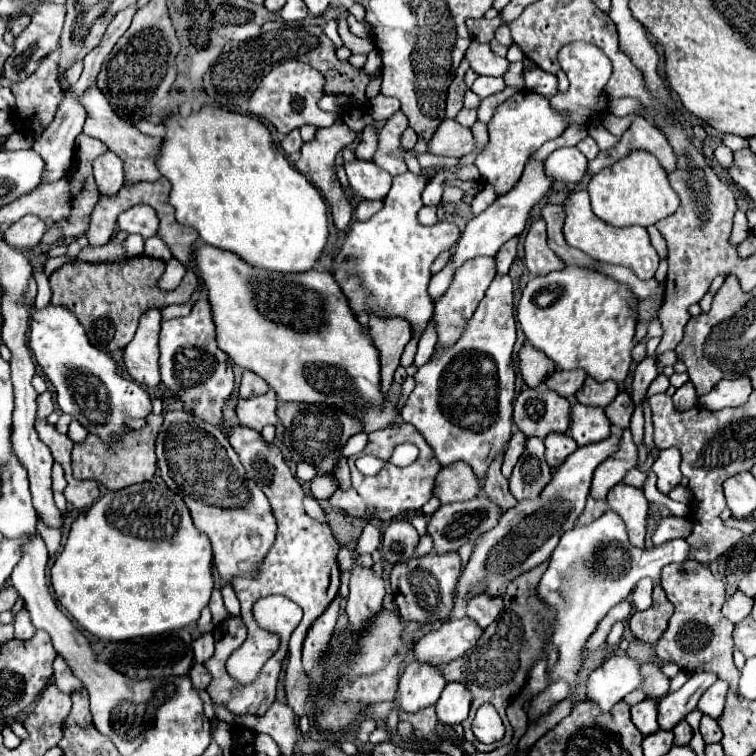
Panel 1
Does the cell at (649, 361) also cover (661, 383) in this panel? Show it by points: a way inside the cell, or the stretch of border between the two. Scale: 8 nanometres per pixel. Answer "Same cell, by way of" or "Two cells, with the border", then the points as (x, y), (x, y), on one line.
Two cells, with the border (645, 402), (648, 388), (656, 379), (659, 373)

